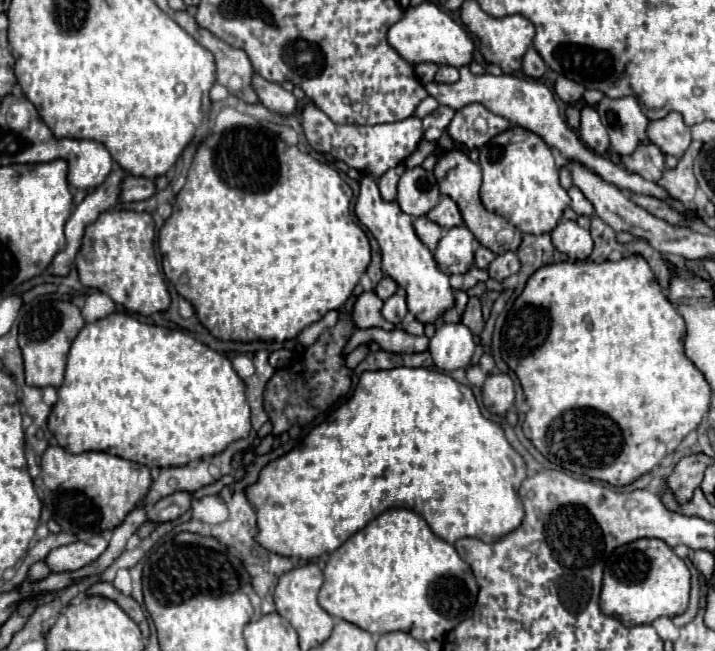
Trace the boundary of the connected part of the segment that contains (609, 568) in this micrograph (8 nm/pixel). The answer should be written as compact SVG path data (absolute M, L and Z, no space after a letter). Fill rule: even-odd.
M640 538L630 544L624 544L616 548L606 566L604 566L604 578L602 578L602 592L600 592L600 610L606 616L618 618L624 626L638 626L638 624L652 624L660 616L678 616L688 608L688 596L690 596L690 570L684 564L682 558L678 558L672 548L658 540L658 538Z

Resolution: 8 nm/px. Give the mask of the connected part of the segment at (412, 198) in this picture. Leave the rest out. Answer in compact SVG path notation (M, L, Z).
M416 166L412 170L406 170L400 176L396 202L412 218L426 216L428 210L432 210L438 200L440 200L440 192L438 192L434 172Z

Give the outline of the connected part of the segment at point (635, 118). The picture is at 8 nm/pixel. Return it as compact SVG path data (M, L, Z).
M602 98L596 106L600 120L604 122L612 150L618 156L630 156L640 144L648 144L648 116L642 112L636 98Z

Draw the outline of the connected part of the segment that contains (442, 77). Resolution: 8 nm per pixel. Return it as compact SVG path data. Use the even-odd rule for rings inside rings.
M440 66L438 72L436 72L436 82L446 82L446 84L452 84L458 80L458 70L454 66Z

